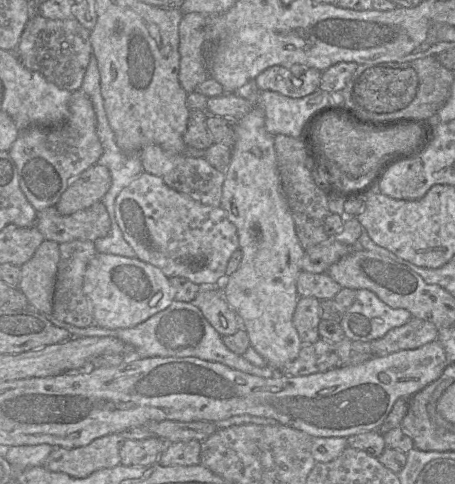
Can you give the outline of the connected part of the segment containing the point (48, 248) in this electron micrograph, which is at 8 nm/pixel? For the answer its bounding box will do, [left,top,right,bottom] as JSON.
[18,240,59,315]

